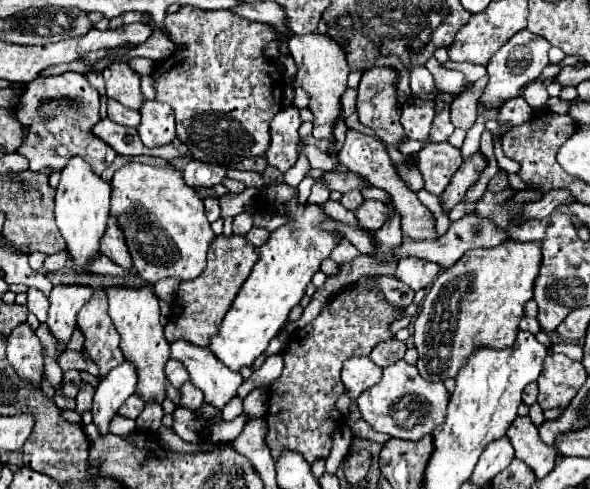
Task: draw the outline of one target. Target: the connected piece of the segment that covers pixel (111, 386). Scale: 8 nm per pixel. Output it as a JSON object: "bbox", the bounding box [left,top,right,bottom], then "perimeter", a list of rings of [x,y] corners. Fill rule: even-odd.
{"bbox":[91,362,135,436],"perimeter":[[[123,362],[99,382],[91,412],[93,424],[103,436],[109,434],[109,424],[117,414],[119,406],[135,392],[135,382],[135,366],[131,366],[131,362]]]}

